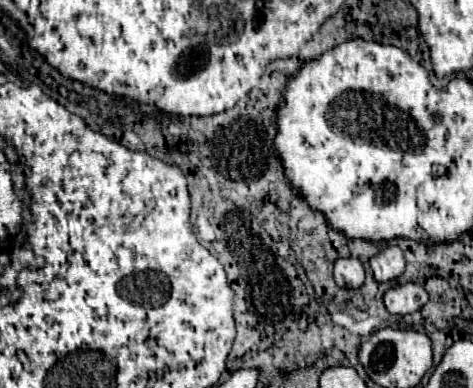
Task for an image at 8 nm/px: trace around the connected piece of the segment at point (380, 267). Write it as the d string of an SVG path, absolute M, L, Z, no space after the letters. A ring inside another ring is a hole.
M388 246L370 260L370 266L376 282L396 280L404 272L404 254L398 250L398 246Z

